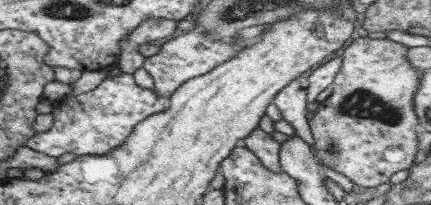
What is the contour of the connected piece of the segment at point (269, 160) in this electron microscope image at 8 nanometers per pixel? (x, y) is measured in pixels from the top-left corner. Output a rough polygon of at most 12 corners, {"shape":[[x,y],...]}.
{"shape":[[257,127],[240,141],[266,169],[282,172],[281,143]]}

